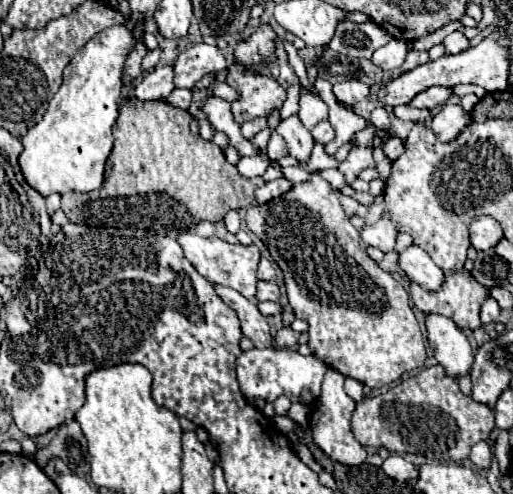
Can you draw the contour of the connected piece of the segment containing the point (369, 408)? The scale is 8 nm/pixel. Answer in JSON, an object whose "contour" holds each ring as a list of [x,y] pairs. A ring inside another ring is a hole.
{"contour":[[[441,365],[423,369],[385,395],[365,399],[351,419],[353,435],[363,447],[387,447],[391,453],[421,453],[437,461],[467,459],[471,447],[487,439],[493,427],[493,409],[463,395],[457,379],[449,377]]]}

